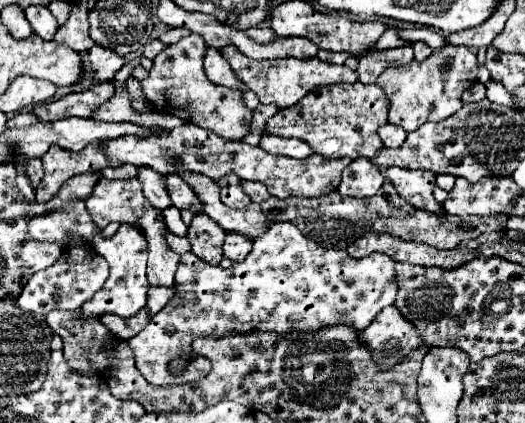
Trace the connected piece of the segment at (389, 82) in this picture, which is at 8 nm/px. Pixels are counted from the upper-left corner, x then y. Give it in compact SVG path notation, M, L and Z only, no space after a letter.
M446 43L434 49L430 59L416 61L408 65L390 65L376 79L376 85L390 99L388 121L402 125L406 131L416 131L426 121L442 121L462 107L462 93L478 81L478 61L476 55L464 45Z

